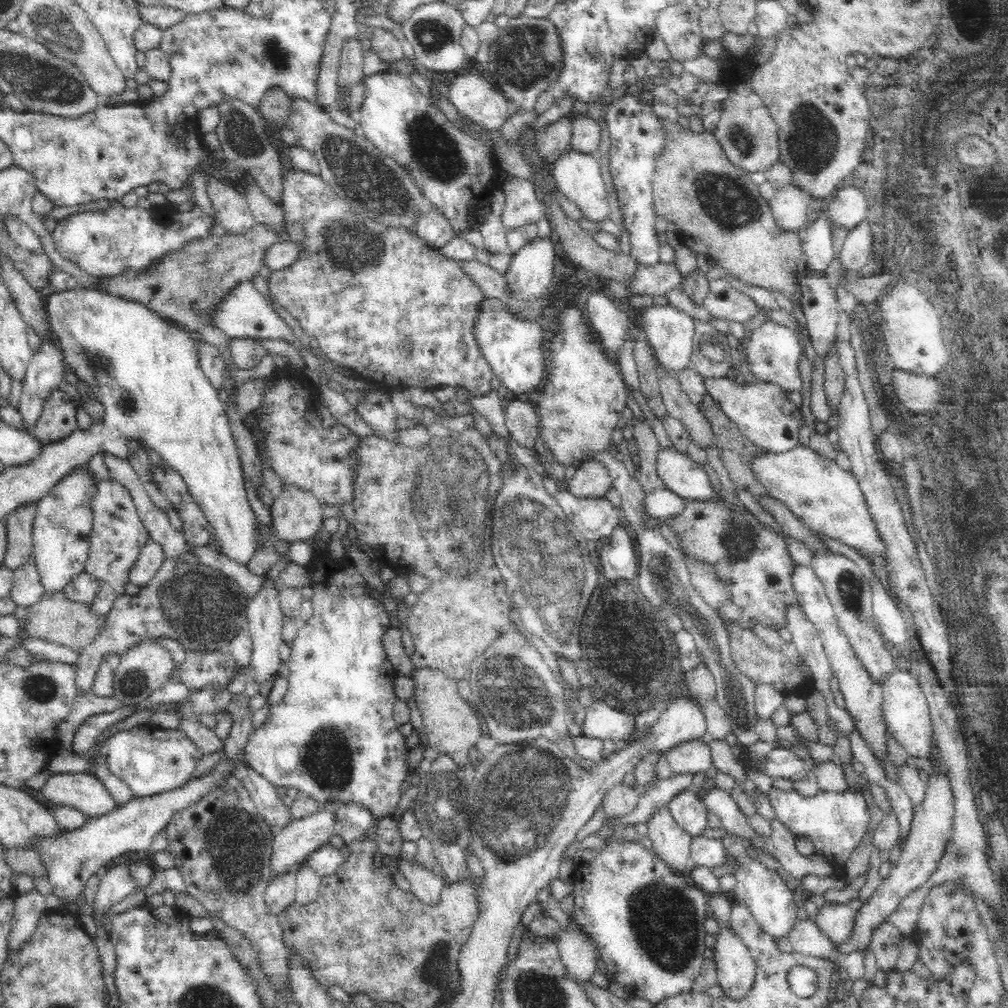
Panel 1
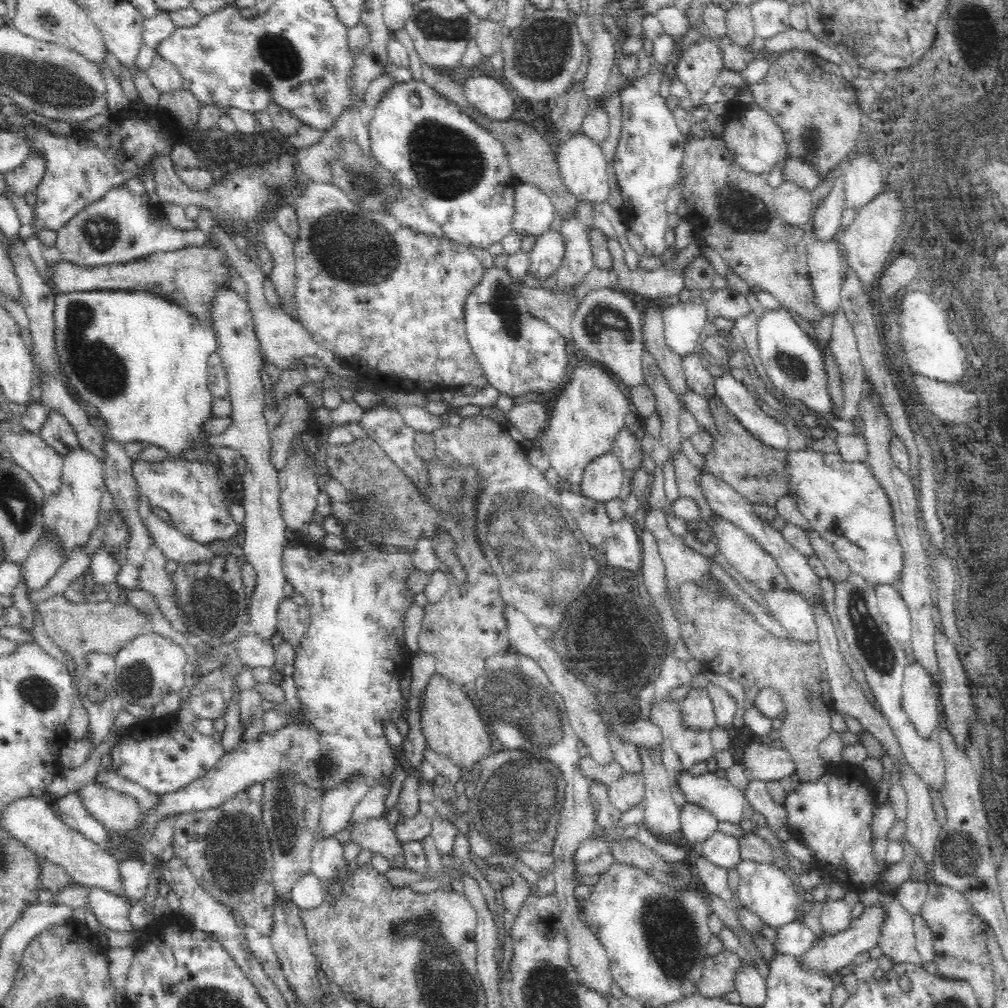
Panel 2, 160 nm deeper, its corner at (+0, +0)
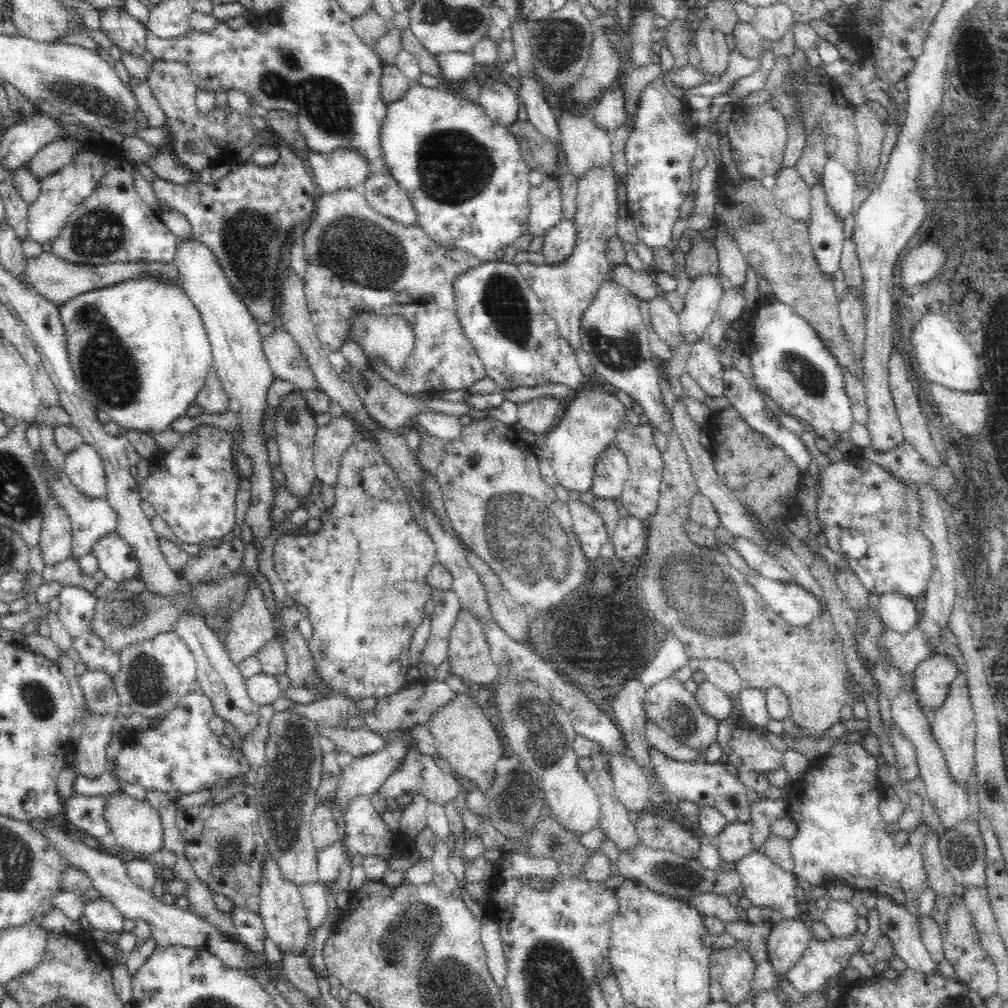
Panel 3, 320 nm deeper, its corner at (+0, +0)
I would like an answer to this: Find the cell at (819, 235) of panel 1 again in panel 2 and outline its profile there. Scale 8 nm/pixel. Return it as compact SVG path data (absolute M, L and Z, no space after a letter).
M843 175L838 176L834 180L834 184L830 190L828 190L820 202L814 209L813 216L811 217L812 230L815 239L818 242L830 242L833 240L833 236L836 236L836 232L840 227L842 212L845 210L844 199L843 199Z

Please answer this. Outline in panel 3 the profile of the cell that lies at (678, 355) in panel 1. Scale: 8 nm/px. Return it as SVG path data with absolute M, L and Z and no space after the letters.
M704 274L693 279L685 296L684 308L677 314L682 342L693 345L703 340L722 291L724 288L718 281L718 275Z

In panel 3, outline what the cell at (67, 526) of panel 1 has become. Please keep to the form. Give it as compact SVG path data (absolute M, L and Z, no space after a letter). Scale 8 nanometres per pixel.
M82 443L67 453L62 469L72 485L90 501L105 499L107 482L103 462L93 446Z

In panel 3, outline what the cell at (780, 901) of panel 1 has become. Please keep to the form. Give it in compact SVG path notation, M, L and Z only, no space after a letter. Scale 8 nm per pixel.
M752 851L738 859L733 868L740 875L741 896L746 896L752 906L768 908L778 912L783 919L798 919L798 902L796 901L796 878L767 859L765 854Z

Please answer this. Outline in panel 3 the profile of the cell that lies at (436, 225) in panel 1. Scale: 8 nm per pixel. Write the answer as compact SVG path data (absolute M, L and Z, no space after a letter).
M389 173L368 176L361 190L370 208L378 214L404 226L418 222L418 215L406 189Z

